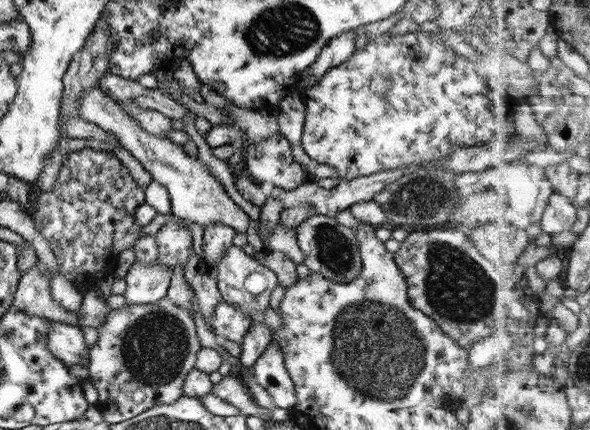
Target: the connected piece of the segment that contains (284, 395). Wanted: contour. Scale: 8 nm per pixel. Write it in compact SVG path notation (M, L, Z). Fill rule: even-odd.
M272 328L269 330L271 341L249 369L252 370L255 383L267 391L275 407L289 410L296 404L296 395L293 384L285 372L282 353L273 340L276 332Z

